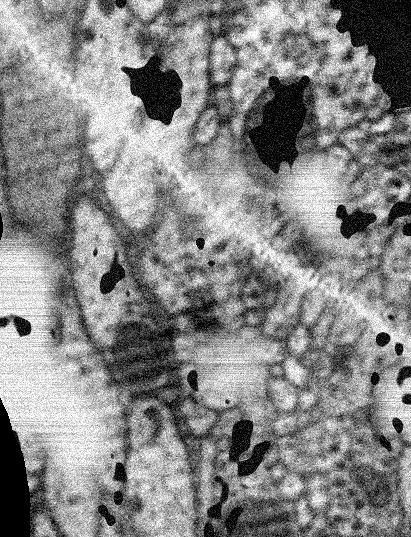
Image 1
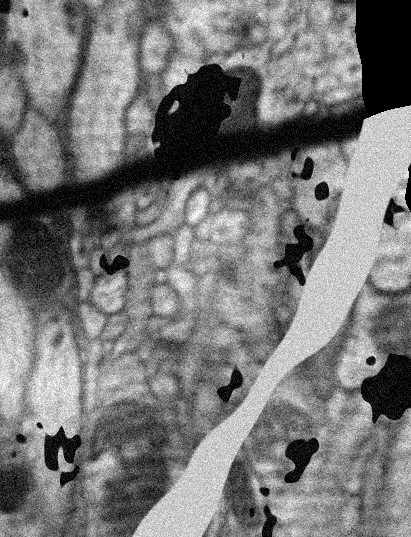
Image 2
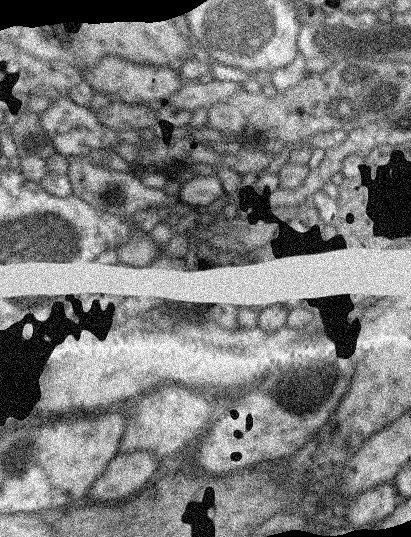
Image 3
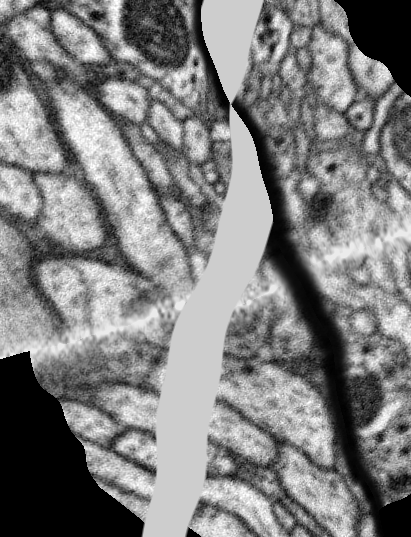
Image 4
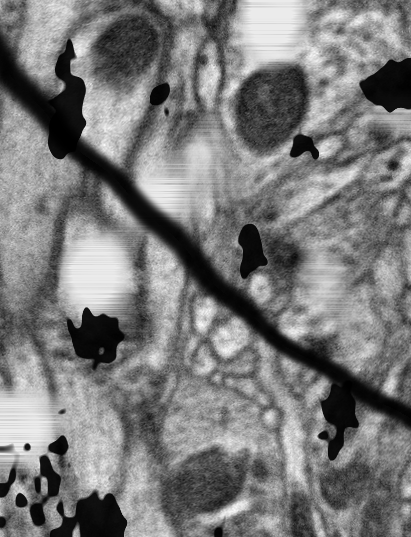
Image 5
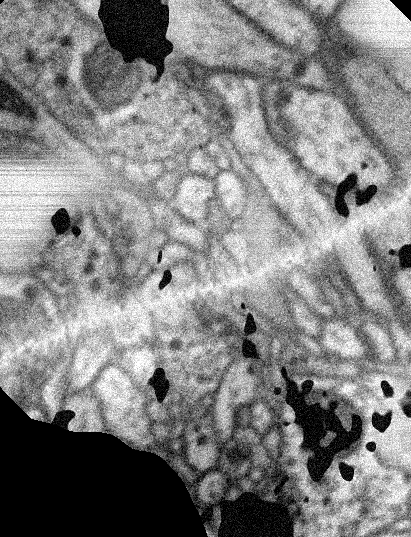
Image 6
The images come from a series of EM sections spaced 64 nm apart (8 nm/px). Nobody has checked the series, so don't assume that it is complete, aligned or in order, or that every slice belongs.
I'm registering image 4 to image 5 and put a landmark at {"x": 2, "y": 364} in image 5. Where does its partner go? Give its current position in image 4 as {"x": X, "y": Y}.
{"x": 127, "y": 425}

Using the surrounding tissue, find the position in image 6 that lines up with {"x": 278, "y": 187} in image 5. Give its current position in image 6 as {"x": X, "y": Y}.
{"x": 264, "y": 372}

